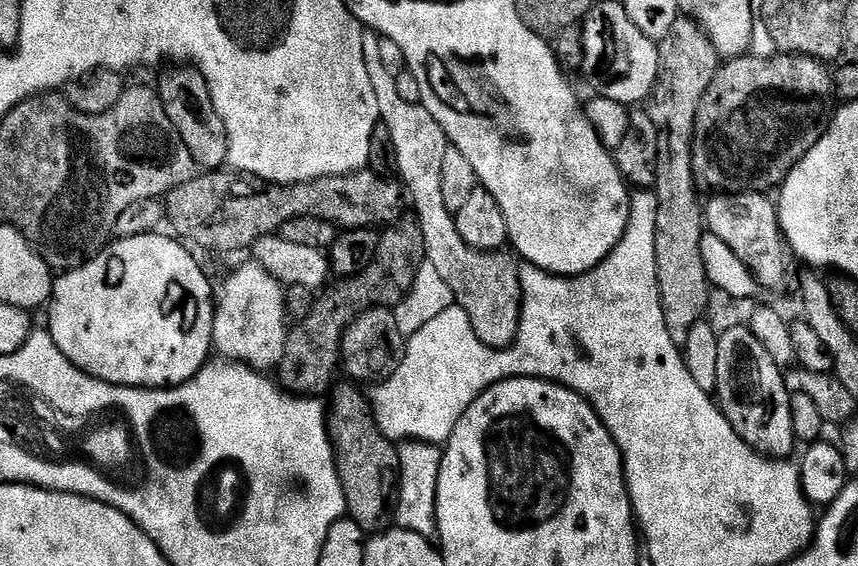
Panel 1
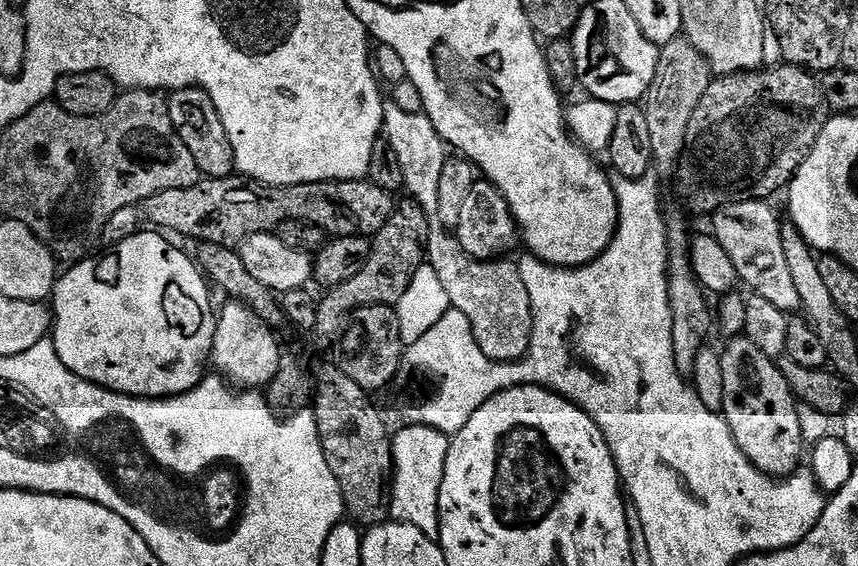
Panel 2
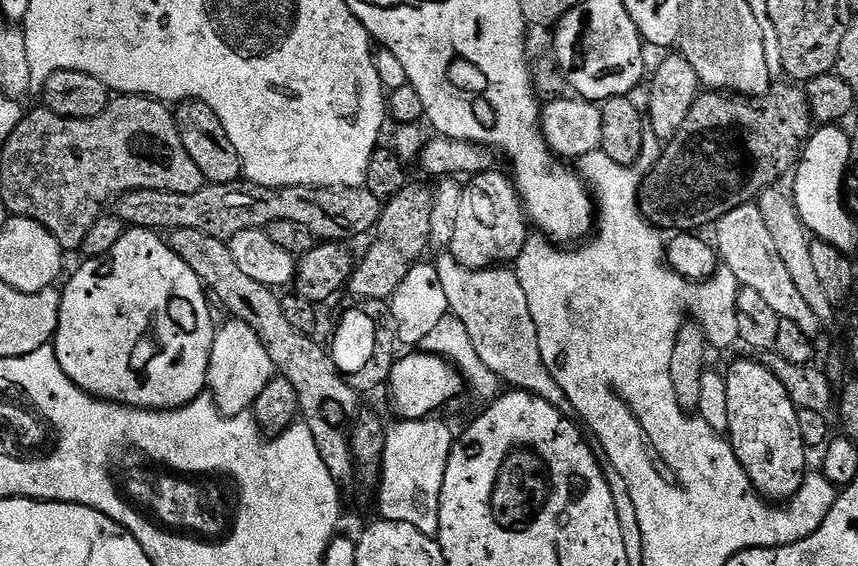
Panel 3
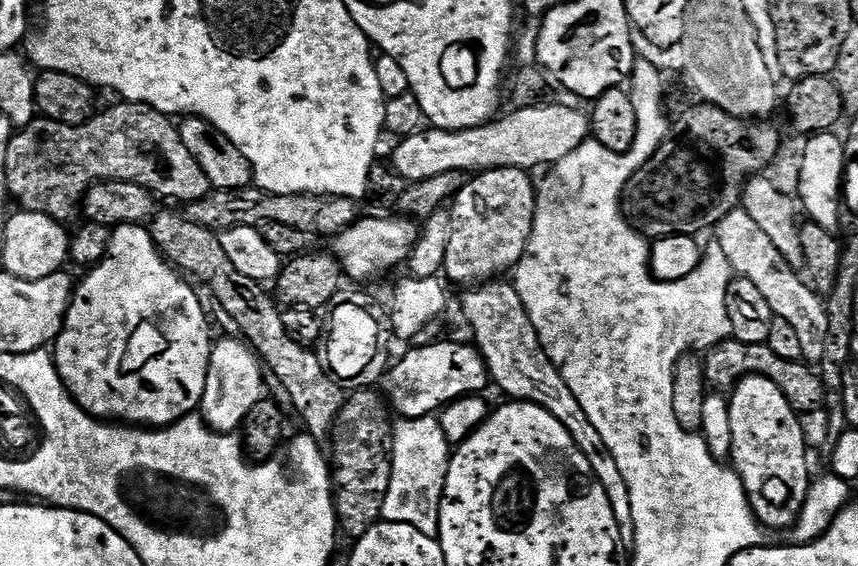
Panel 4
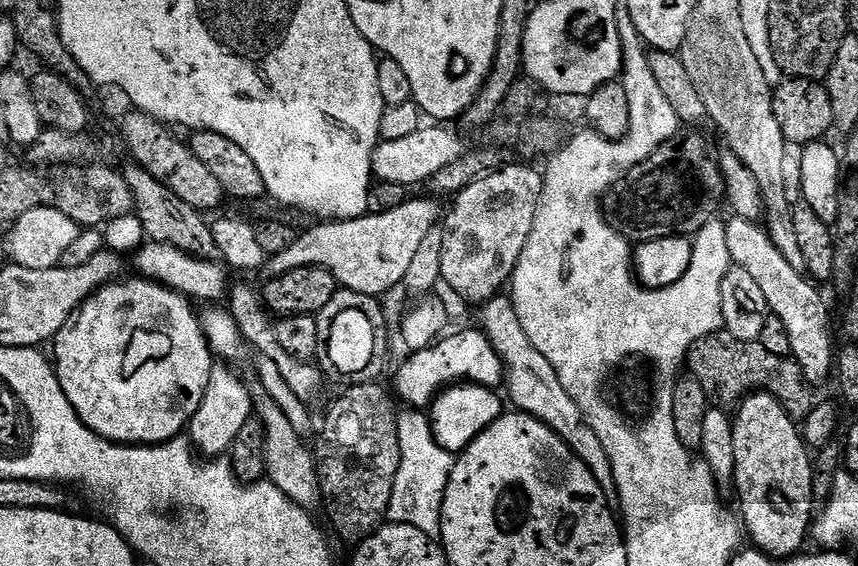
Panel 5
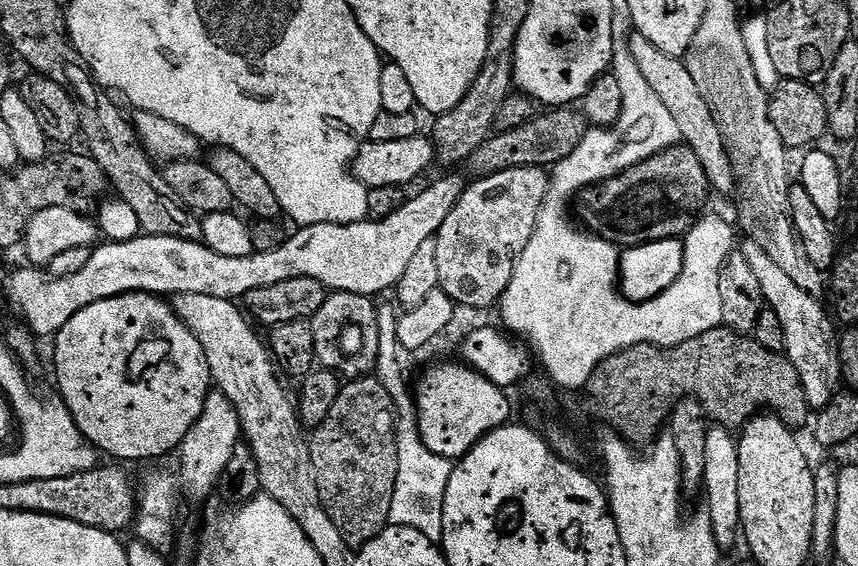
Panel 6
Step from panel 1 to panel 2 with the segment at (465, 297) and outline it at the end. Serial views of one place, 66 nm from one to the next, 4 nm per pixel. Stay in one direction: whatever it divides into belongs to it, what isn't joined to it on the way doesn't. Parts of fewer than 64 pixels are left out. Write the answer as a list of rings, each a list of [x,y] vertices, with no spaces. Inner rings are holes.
[[[391,102],[384,105],[383,135],[390,142],[394,154],[398,154],[398,166],[402,166],[403,191],[409,192],[416,207],[421,208],[429,218],[438,214],[438,182],[442,179],[442,166],[449,159],[450,152],[444,140],[434,130],[434,122],[423,114],[405,114]],[[436,226],[429,231],[426,262],[434,266],[434,274],[450,294],[453,308],[457,308],[470,322],[470,330],[486,358],[498,362],[520,360],[528,352],[532,337],[532,296],[522,282],[519,263],[508,258],[476,260],[462,250],[451,231]]]

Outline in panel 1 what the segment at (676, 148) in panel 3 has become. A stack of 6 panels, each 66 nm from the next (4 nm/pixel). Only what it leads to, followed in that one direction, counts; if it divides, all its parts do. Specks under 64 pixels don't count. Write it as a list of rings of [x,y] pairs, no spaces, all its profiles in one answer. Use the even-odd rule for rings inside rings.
[[[745,54],[721,63],[714,74],[714,82],[710,82],[710,90],[702,94],[702,106],[698,106],[698,118],[694,122],[694,142],[692,143],[692,162],[698,173],[698,184],[701,189],[709,188],[712,194],[735,194],[737,192],[762,192],[765,194],[779,189],[786,177],[794,170],[800,159],[819,142],[822,134],[828,128],[834,115],[834,89],[832,86],[832,72],[829,65],[822,60],[815,60],[809,56],[789,56],[777,54],[775,56],[753,56]]]

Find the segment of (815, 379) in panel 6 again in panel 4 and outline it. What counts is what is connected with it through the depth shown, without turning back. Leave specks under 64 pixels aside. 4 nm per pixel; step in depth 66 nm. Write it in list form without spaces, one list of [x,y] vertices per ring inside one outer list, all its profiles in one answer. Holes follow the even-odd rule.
[[[743,207],[726,214],[726,218],[722,218],[716,225],[714,235],[715,243],[720,244],[726,258],[730,258],[733,273],[758,286],[770,304],[772,315],[786,318],[786,322],[794,326],[794,334],[798,334],[798,346],[802,346],[804,360],[809,365],[819,365],[825,349],[827,306],[825,301],[813,292],[811,283],[806,282],[797,269],[790,267],[782,254],[778,254],[774,242],[770,242],[770,237],[754,222],[754,218],[750,218],[750,214],[744,212]]]

